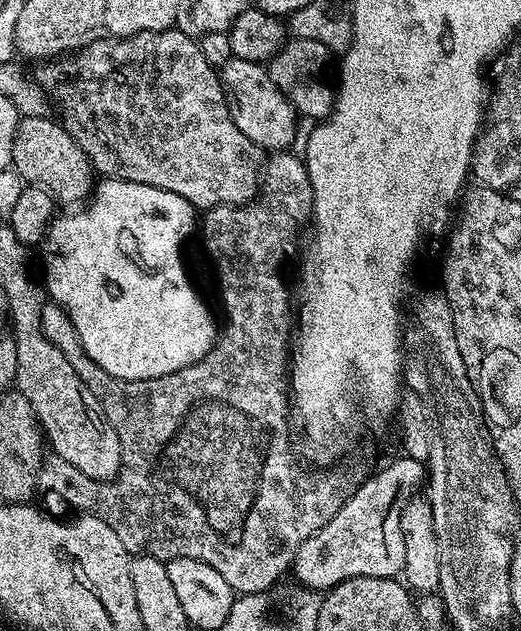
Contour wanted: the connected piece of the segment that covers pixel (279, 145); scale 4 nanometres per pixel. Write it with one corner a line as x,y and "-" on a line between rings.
234,57
221,66
220,80
226,94
226,105
236,127
248,135
252,143
256,143
263,151
286,151
293,146
290,144
298,133
299,114
295,113
292,103
288,103
276,83
272,83
270,70
265,64

